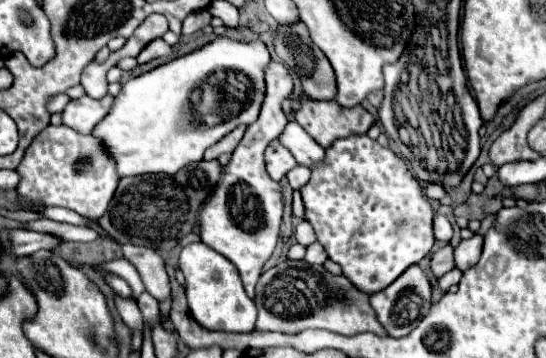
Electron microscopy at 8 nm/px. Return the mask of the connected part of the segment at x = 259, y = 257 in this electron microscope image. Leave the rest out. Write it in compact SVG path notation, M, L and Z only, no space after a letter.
M270 63L266 71L266 97L262 103L262 111L256 123L248 125L244 139L232 153L232 161L226 165L222 181L216 185L212 199L208 199L200 211L200 237L202 241L230 259L240 271L244 289L250 297L254 297L256 283L262 275L264 263L274 253L274 247L280 237L282 225L282 187L272 181L266 163L264 151L274 141L280 131L284 131L288 117L282 111L282 101L292 97L294 81L284 63Z

